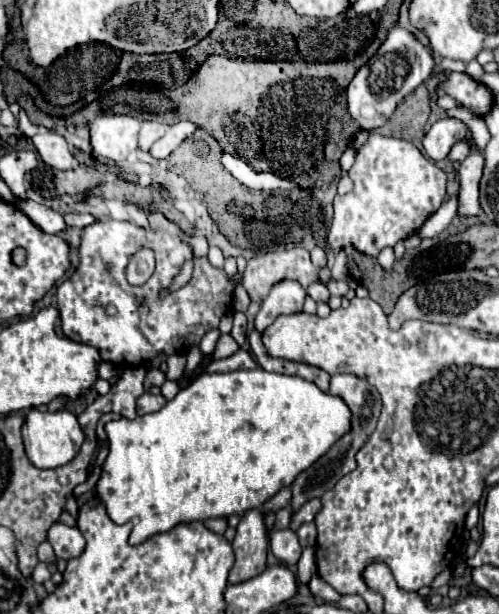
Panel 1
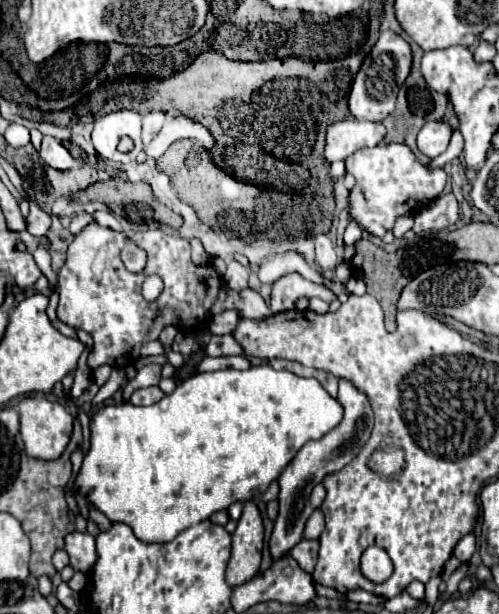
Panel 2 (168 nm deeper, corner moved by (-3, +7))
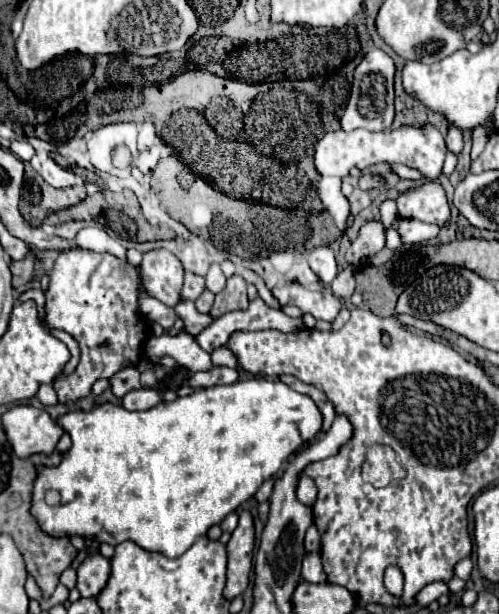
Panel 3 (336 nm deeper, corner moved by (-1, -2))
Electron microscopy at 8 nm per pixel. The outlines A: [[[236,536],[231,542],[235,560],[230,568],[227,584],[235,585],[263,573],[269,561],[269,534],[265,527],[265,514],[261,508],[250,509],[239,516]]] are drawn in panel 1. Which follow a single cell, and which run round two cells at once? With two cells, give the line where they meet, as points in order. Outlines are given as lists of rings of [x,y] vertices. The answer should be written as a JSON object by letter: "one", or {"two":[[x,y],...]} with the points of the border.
{"A":"one"}

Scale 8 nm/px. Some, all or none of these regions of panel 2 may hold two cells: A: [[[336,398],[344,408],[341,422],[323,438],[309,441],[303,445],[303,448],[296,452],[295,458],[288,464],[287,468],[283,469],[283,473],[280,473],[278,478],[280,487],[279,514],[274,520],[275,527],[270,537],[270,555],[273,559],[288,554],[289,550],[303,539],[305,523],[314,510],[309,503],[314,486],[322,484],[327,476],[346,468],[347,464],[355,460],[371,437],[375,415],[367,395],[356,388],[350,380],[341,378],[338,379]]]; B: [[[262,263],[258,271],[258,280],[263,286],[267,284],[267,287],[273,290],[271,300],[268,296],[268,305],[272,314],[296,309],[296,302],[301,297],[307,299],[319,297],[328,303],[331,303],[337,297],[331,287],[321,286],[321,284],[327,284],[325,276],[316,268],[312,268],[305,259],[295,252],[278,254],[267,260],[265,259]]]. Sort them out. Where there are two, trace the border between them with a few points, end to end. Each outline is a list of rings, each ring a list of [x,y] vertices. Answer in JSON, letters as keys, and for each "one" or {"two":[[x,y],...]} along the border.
{"A":"one","B":{"two":[[320,284],[306,279],[296,271],[292,271],[281,275],[270,287]]}}

